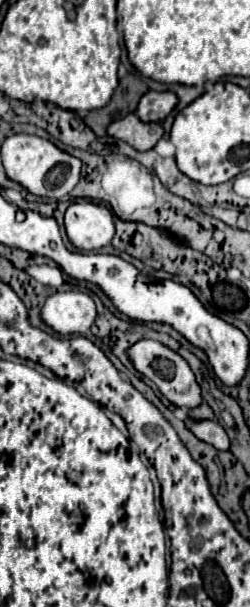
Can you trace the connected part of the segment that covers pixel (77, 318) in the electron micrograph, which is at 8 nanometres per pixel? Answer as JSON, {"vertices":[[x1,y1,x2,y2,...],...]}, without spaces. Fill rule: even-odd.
{"vertices":[[63,291,47,297,41,319,59,335,83,335,95,321,95,303,81,291]]}

